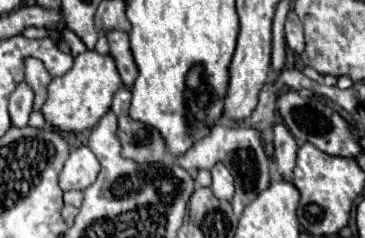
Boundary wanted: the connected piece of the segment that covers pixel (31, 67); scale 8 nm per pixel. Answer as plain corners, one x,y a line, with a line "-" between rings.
24,58
24,72
26,72
26,82
34,92
34,110
40,110
40,106
46,100
46,86
50,84
52,76
50,72
44,68
44,64
38,58

